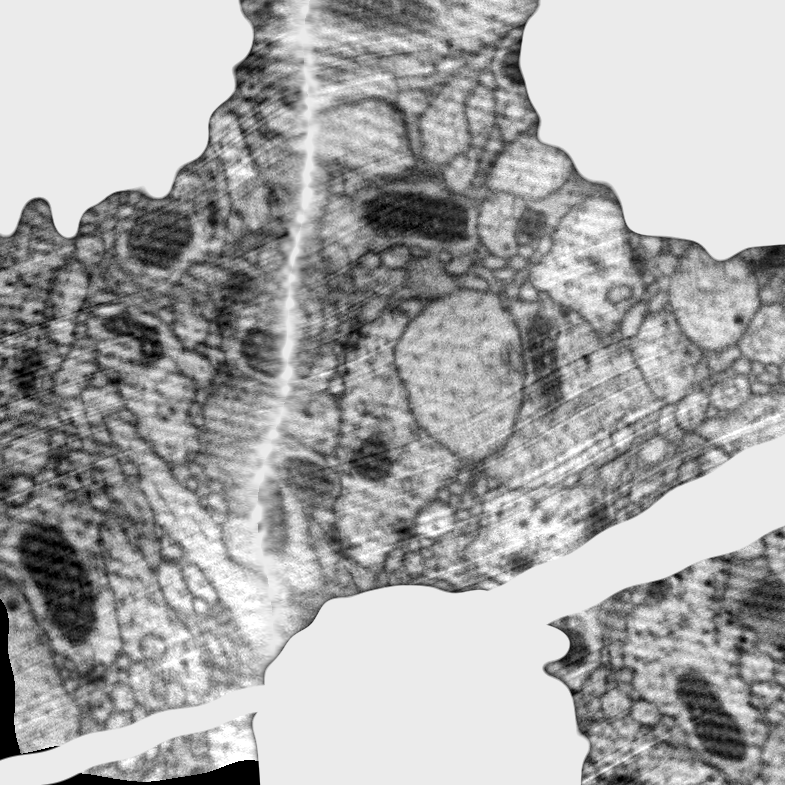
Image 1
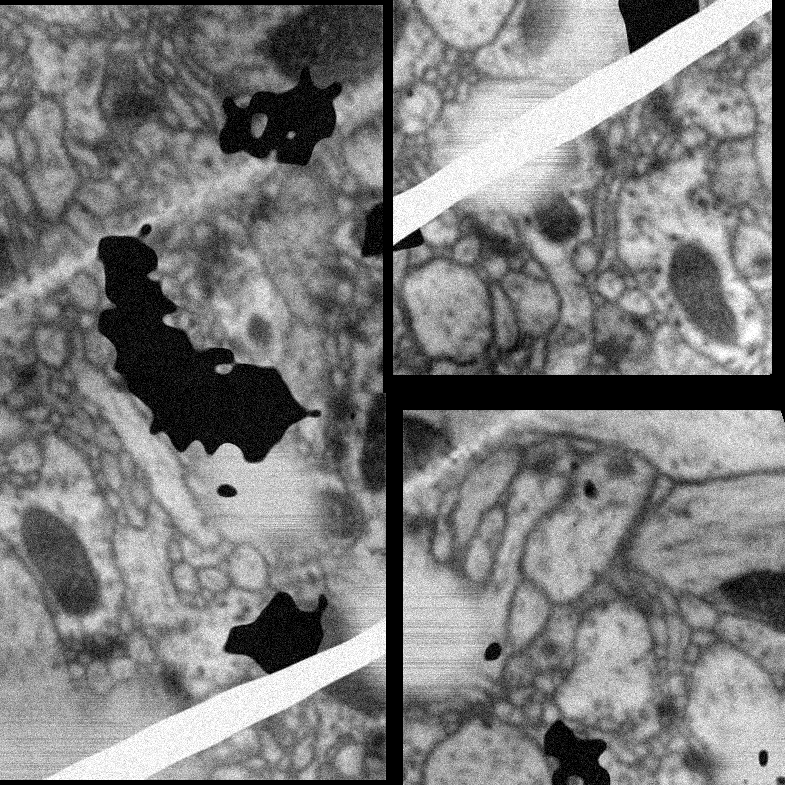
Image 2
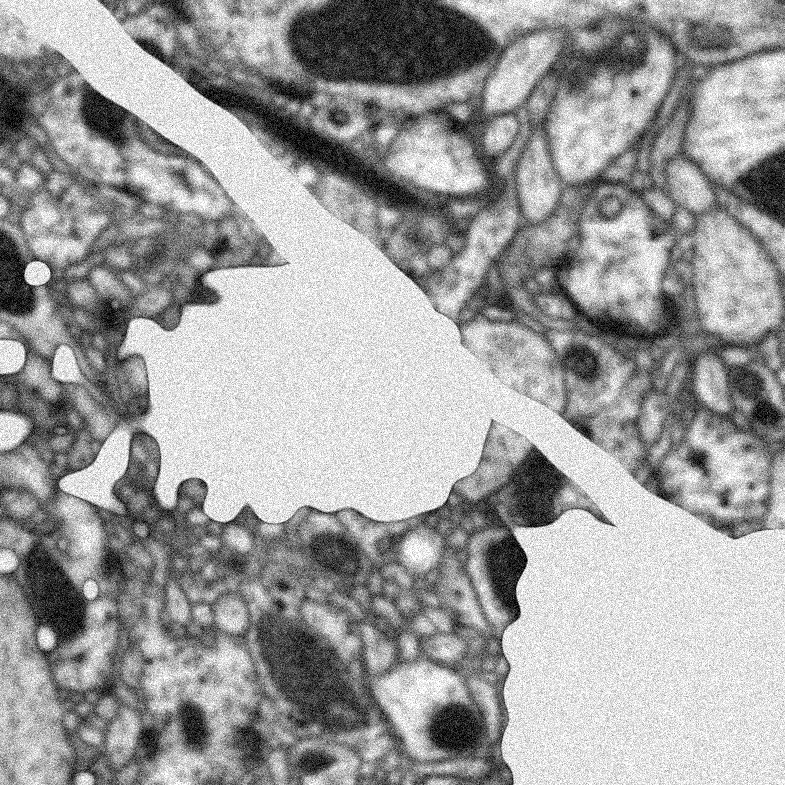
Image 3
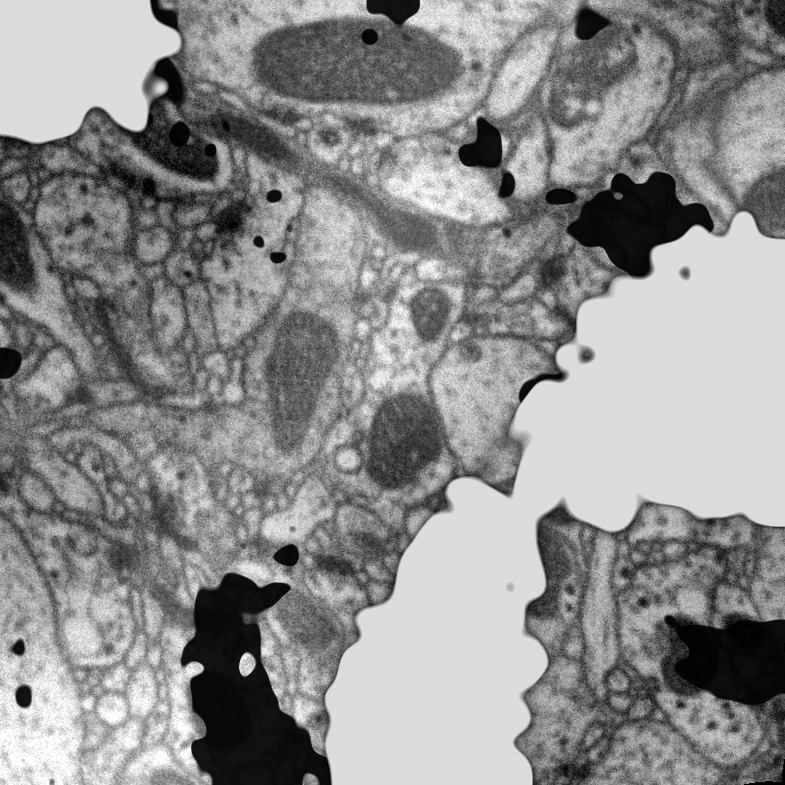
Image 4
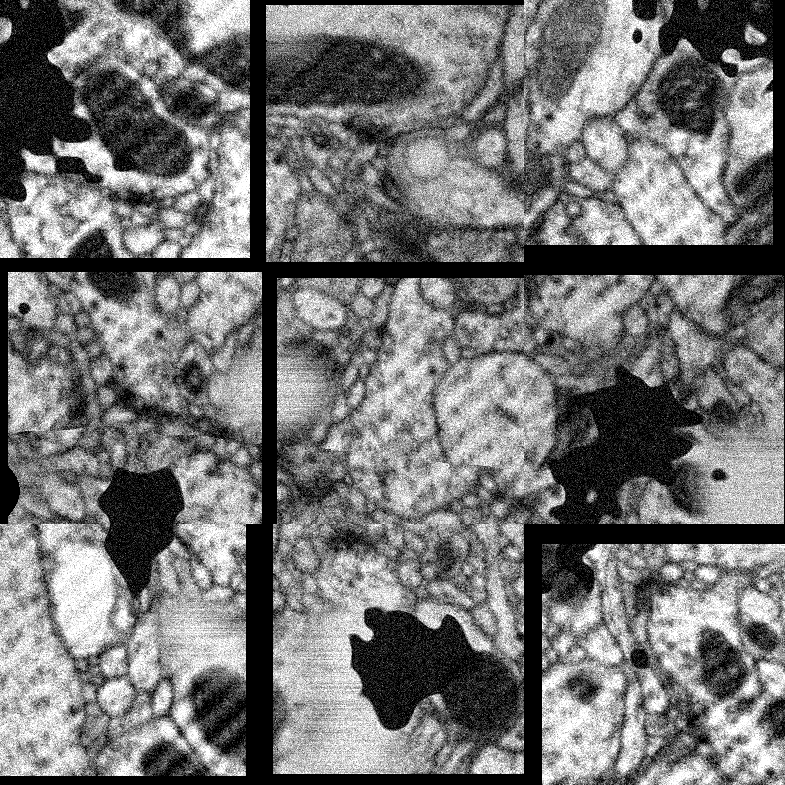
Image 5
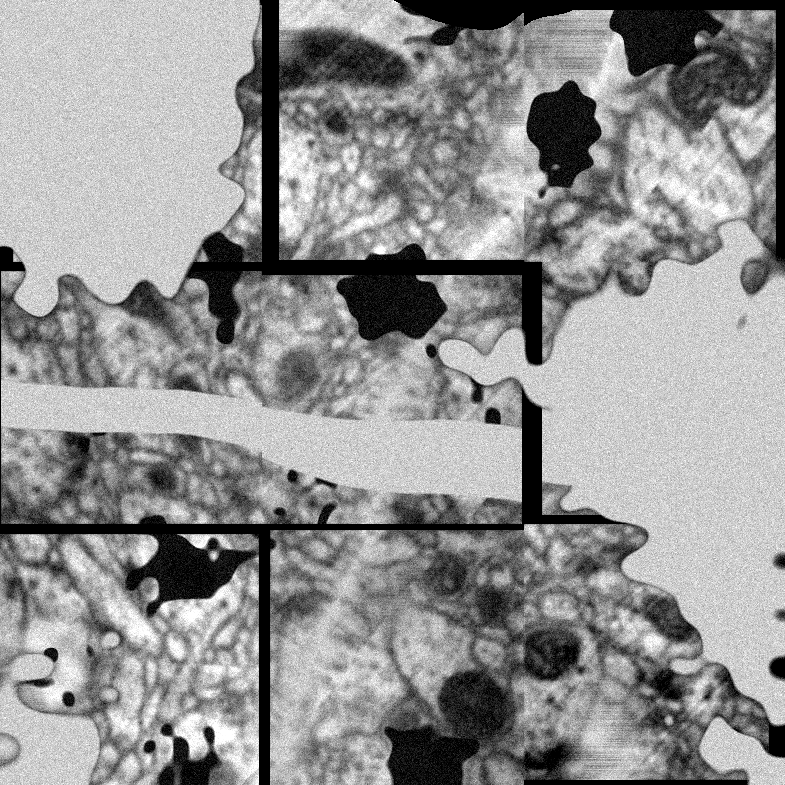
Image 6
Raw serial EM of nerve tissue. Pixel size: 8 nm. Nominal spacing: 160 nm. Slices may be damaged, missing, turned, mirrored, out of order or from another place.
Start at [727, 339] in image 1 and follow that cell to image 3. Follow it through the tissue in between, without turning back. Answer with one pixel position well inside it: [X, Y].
[738, 298]

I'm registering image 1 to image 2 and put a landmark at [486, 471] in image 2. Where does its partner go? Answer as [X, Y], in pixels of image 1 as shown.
[477, 69]

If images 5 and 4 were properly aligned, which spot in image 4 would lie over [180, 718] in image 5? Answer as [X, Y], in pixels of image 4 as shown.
[179, 728]

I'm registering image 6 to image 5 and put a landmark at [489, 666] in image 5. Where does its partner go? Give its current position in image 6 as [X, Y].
[485, 685]

